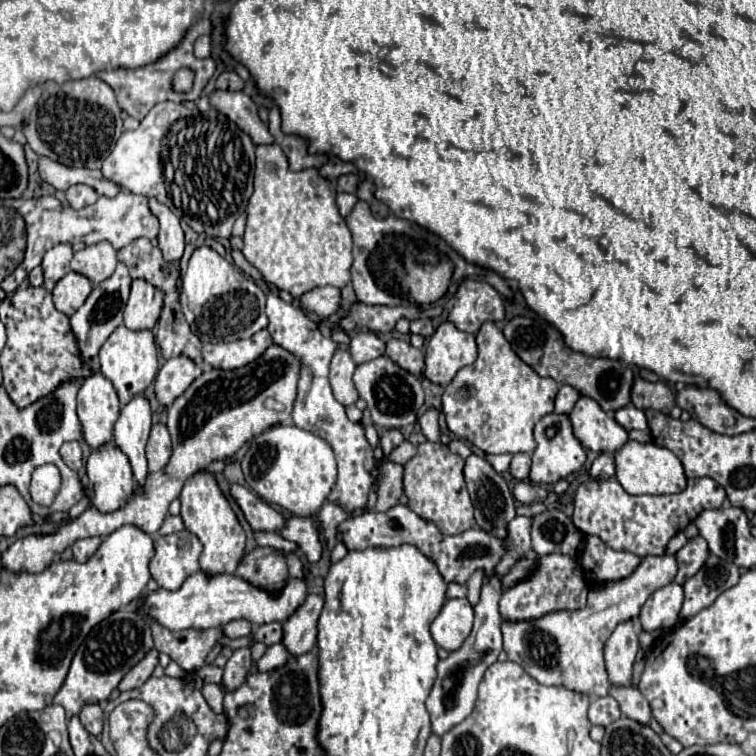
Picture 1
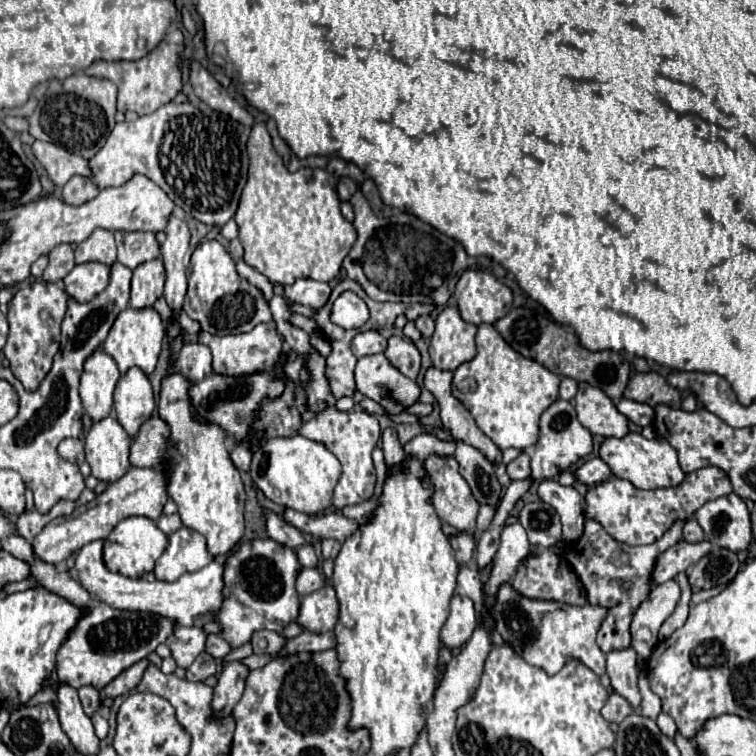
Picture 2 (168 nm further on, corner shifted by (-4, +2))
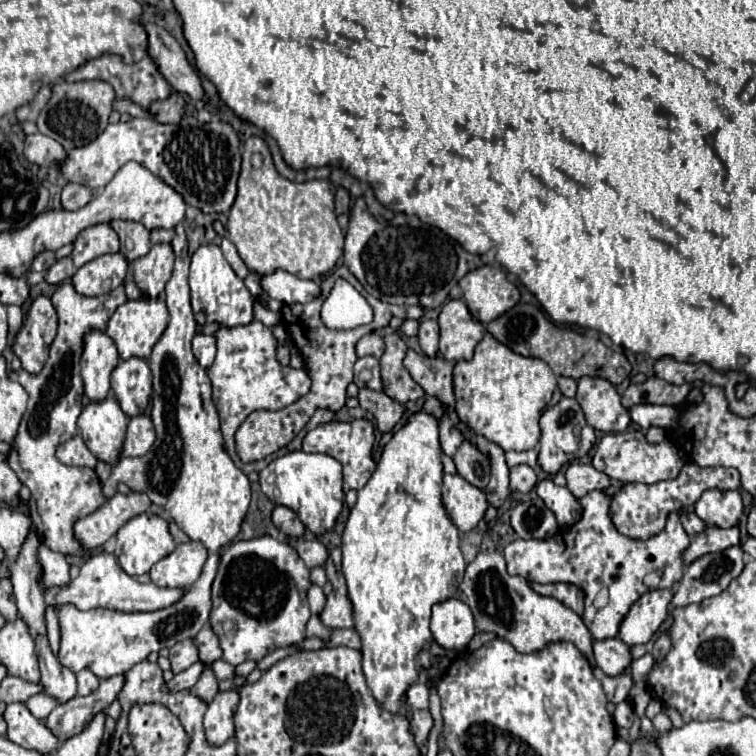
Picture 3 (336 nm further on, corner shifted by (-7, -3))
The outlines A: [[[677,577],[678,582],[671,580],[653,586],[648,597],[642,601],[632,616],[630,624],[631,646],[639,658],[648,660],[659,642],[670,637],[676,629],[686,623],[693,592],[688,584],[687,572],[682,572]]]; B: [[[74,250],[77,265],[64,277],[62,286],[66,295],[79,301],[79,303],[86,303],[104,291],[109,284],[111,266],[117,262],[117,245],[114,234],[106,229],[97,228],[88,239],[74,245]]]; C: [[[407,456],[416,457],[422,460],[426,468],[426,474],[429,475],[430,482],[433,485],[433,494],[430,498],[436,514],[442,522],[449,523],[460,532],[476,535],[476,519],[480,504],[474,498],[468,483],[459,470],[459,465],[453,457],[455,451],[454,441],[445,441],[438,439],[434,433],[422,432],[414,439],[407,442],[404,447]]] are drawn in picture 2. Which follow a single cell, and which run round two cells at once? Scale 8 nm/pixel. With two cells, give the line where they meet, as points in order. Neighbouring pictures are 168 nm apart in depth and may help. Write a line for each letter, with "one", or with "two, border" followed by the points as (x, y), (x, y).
A: two, border (678, 582), (680, 596), (673, 611), (661, 623), (658, 629), (657, 639), (659, 641)
B: two, border (77, 264), (98, 261), (111, 265)
C: two, border (452, 456), (431, 454), (422, 461)

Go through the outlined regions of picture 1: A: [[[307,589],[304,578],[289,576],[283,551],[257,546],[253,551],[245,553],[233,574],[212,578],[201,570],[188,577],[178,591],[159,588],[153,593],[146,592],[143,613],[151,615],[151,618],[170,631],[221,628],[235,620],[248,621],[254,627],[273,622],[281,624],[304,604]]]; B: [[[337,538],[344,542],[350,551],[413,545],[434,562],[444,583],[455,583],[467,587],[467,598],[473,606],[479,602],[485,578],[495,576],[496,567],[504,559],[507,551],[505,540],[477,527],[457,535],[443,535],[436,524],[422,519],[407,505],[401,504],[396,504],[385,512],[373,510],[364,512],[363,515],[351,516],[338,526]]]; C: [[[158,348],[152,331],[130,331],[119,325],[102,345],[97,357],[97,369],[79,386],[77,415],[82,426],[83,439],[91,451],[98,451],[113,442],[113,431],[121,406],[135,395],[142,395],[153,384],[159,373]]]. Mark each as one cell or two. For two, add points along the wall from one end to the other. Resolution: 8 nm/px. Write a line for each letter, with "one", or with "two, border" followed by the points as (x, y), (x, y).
A: two, border (232, 574), (251, 582), (255, 586), (273, 591), (279, 589), (289, 576)
B: two, border (485, 577), (478, 569), (467, 579), (465, 585)
C: two, border (97, 368), (111, 383), (121, 405)

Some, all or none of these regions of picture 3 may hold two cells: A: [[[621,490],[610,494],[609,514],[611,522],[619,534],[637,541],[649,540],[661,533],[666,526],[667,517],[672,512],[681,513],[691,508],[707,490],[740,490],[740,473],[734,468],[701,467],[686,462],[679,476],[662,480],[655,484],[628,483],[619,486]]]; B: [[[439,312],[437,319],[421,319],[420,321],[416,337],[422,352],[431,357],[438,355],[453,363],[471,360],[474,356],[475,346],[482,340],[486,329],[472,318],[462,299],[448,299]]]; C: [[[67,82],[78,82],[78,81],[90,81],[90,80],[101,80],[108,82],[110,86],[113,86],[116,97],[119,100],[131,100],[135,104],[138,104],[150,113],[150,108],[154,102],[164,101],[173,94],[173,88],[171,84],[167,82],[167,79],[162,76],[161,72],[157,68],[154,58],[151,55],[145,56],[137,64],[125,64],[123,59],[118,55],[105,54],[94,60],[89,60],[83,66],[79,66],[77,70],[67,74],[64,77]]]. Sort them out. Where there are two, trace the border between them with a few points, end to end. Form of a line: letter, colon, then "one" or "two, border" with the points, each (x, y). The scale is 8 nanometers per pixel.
A: one
B: two, border (437, 318), (437, 325), (439, 327), (437, 340), (438, 354)
C: one

